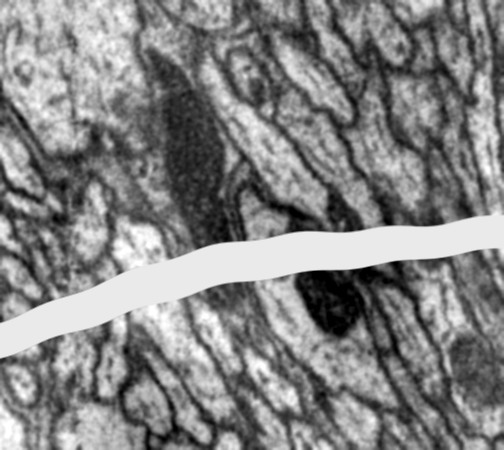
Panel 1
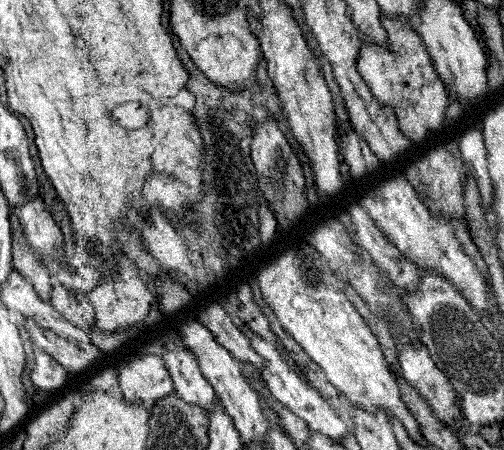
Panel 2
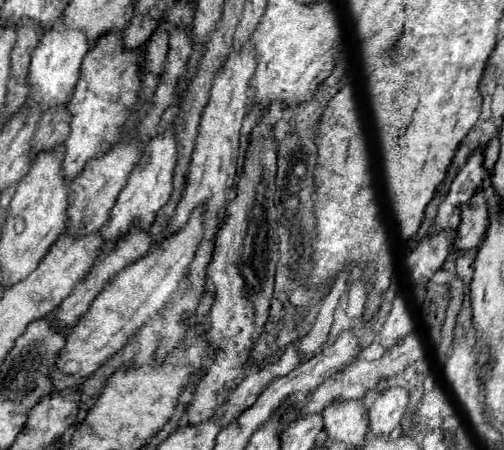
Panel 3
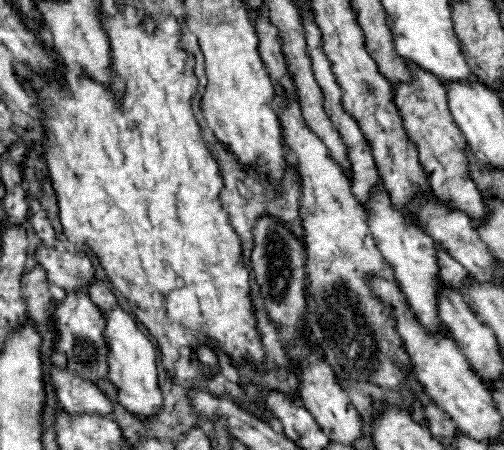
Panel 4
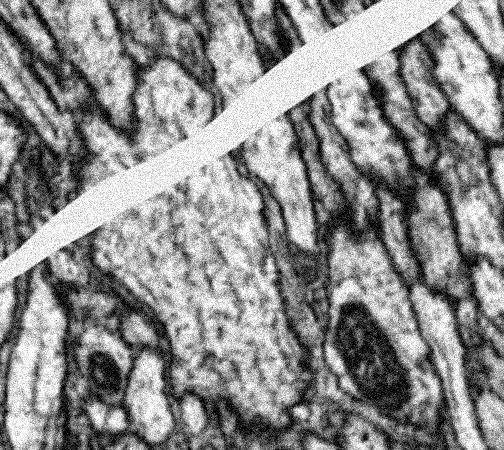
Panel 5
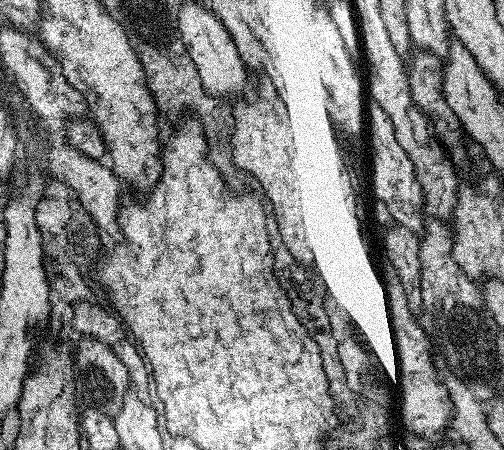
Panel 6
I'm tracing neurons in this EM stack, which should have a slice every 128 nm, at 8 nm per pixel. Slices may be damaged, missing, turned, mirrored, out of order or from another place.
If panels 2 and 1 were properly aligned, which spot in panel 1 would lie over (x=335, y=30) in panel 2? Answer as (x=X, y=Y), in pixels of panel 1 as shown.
(x=327, y=16)

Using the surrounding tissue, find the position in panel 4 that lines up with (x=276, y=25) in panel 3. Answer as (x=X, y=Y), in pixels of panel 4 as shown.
(x=237, y=22)

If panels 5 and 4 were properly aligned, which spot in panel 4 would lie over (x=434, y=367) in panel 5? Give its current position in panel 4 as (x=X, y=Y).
(x=429, y=355)

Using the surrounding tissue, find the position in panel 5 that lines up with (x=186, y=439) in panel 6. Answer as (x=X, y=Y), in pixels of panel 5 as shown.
(x=199, y=434)

